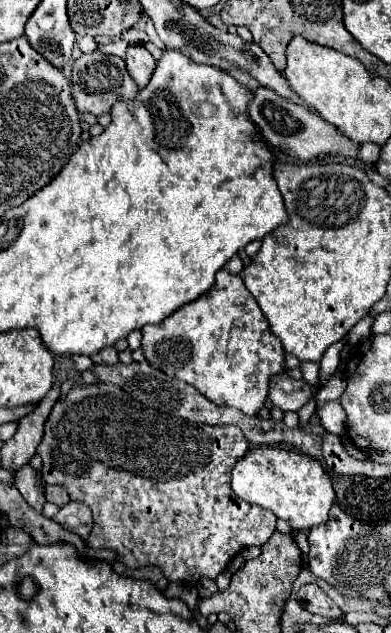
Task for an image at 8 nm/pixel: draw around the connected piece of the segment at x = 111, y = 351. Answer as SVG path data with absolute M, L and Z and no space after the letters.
M113 346L101 348L101 352L97 352L97 354L93 356L93 362L95 362L95 364L117 364L117 362L119 362L117 350L115 350Z

